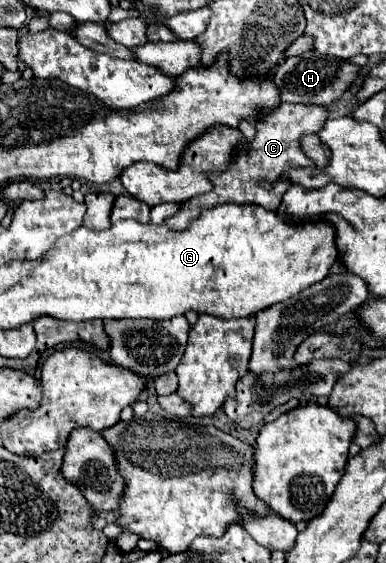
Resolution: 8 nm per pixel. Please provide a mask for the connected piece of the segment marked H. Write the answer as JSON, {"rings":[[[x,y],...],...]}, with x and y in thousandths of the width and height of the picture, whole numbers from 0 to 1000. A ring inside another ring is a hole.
{"rings":[[[793,92],[782,99],[746,99],[715,121],[705,142],[725,156],[725,181],[762,181],[762,185],[813,185],[845,188],[886,171],[886,163],[907,153],[907,146],[927,131],[927,117],[876,107],[865,99],[839,99],[824,92]]]}

